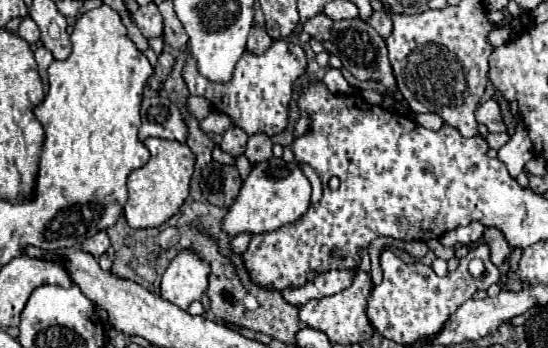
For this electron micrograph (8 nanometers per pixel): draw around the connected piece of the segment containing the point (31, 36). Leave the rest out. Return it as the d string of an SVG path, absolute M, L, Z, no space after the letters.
M29 16L23 18L17 34L19 34L19 38L23 38L23 40L29 42L29 44L35 44L35 42L39 40L39 28L37 28L37 24L35 24Z

